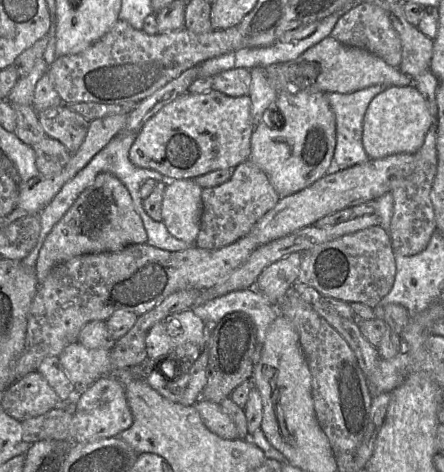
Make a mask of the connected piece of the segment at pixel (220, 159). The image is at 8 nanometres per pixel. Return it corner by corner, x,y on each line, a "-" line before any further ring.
213,88
202,94
186,92
142,125
129,150
129,160
137,167
153,169
172,179
194,179
213,170
233,169
248,160
253,129
250,96
232,97

